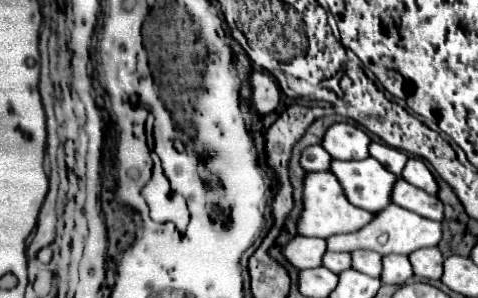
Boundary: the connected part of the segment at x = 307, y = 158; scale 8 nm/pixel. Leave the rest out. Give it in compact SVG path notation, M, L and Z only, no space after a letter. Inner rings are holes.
M309 146L301 154L301 166L307 172L329 172L329 162L331 156L321 146Z

